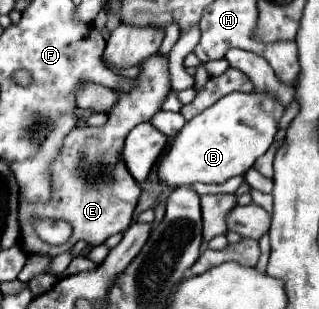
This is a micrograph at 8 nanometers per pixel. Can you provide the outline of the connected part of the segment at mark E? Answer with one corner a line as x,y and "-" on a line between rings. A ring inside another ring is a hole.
160,55
148,57
148,61
142,63
144,69
140,73
140,85
132,93
120,93
120,101
108,115
108,123
104,127
88,127
80,129
76,127
64,141
64,149
60,157
52,163
52,199
48,203
20,203
20,237
22,247
26,253
32,255
60,255
80,239
90,243
90,249
104,243
108,235
122,233
132,223
132,211
140,197
140,187
128,173
124,161
122,161
122,147
124,137
134,129
136,125
148,121
152,113
156,113
162,107
162,101
170,93
170,81
168,81
168,61
-
34,219
52,219
52,221
66,221
72,225
72,235
62,245
48,245
42,241
32,221

